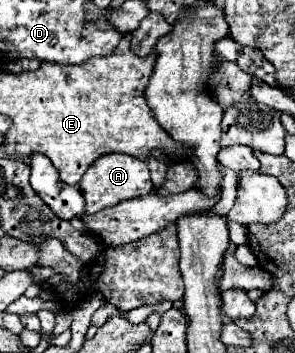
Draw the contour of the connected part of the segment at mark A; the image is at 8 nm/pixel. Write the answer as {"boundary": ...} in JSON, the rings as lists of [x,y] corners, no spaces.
{"boundary":[[[111,153],[111,155],[99,157],[85,171],[85,175],[79,181],[79,191],[85,197],[85,211],[93,215],[97,211],[101,211],[105,207],[113,207],[125,199],[149,195],[153,191],[153,183],[151,183],[149,169],[143,159],[137,159],[137,157],[131,157],[125,153]]]}

